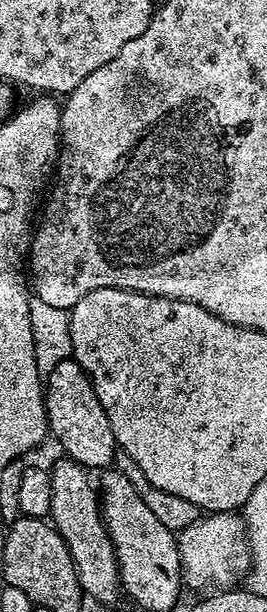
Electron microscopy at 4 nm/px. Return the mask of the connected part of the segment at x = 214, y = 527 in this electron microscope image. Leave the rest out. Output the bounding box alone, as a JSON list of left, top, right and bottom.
[178,512,250,591]

